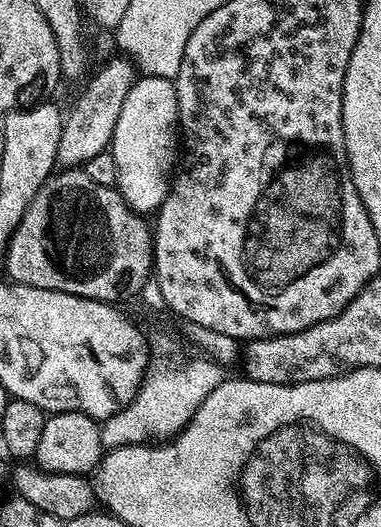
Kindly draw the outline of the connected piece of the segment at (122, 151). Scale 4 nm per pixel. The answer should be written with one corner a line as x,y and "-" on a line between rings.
141,77
130,88
130,96
126,96
122,112
118,112
118,124
110,147
114,164
118,166
115,189
120,191
125,204
137,215
151,215
166,200
170,171
178,162
179,134
180,113
175,81
171,78

